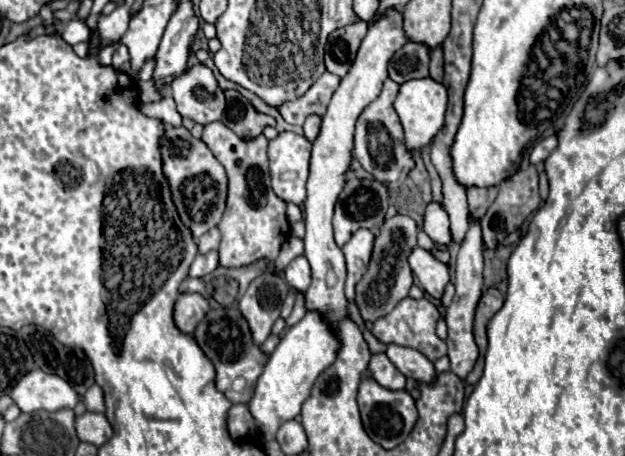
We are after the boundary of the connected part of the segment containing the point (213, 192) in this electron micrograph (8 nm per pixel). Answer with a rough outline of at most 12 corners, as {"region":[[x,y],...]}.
{"region":[[184,127],[160,137],[172,203],[198,239],[226,205],[224,167]]}

